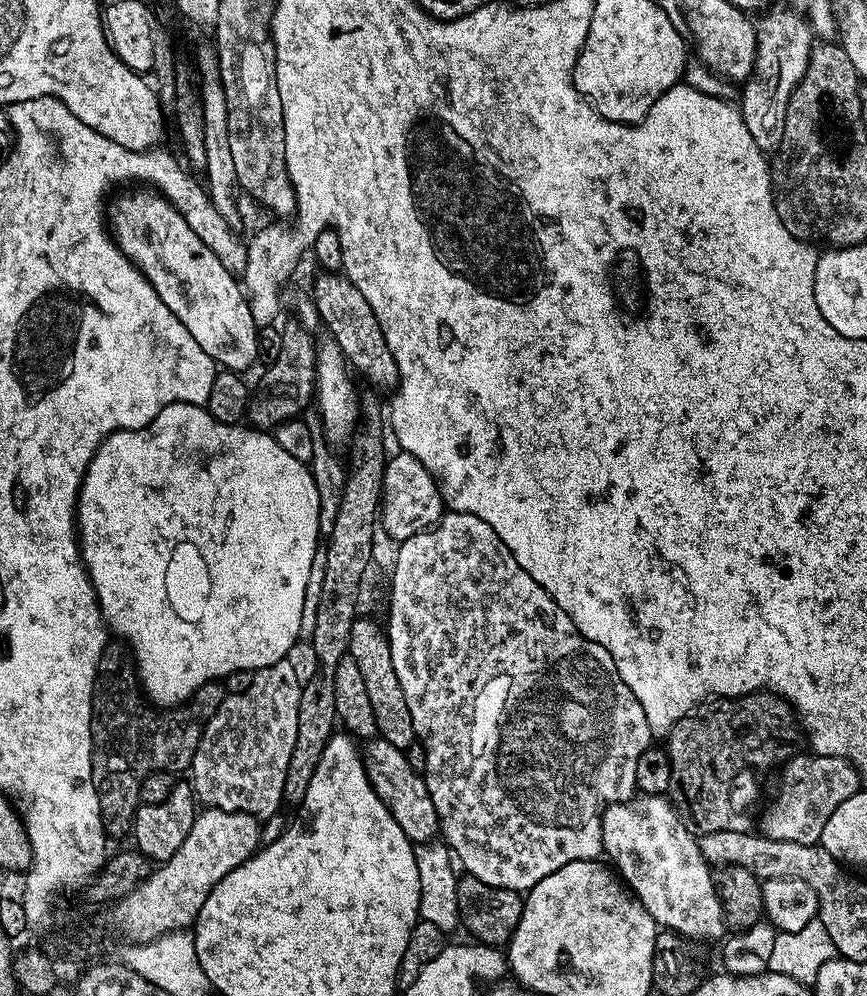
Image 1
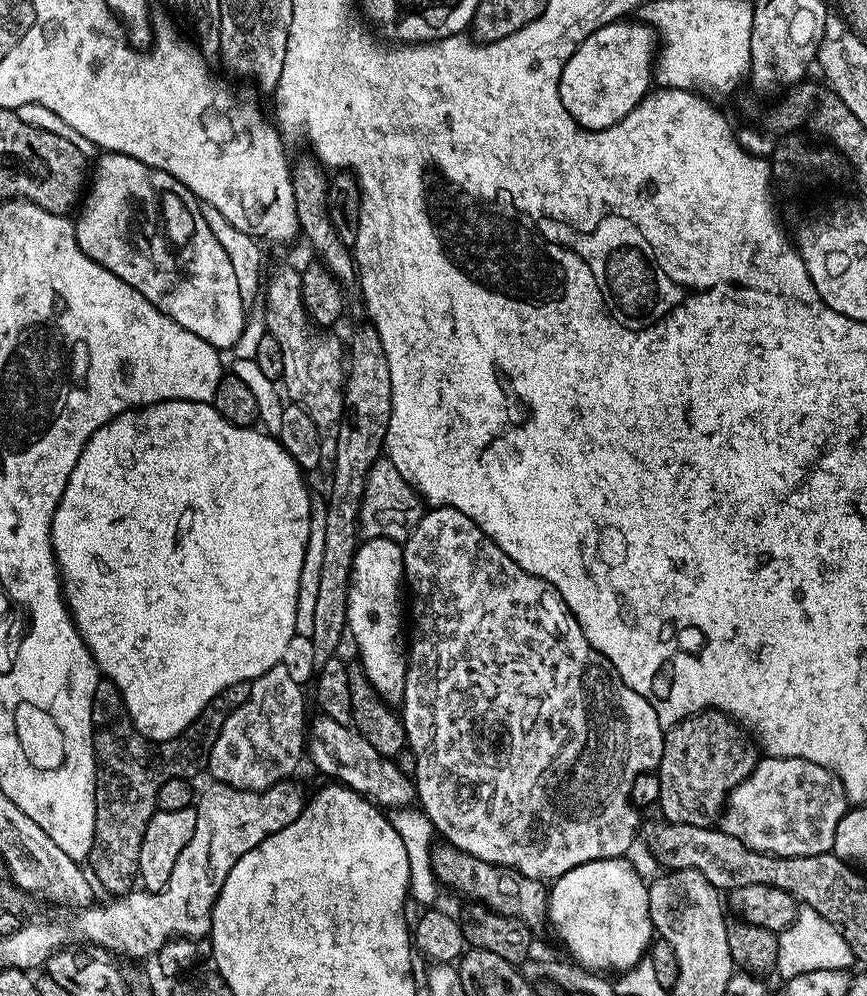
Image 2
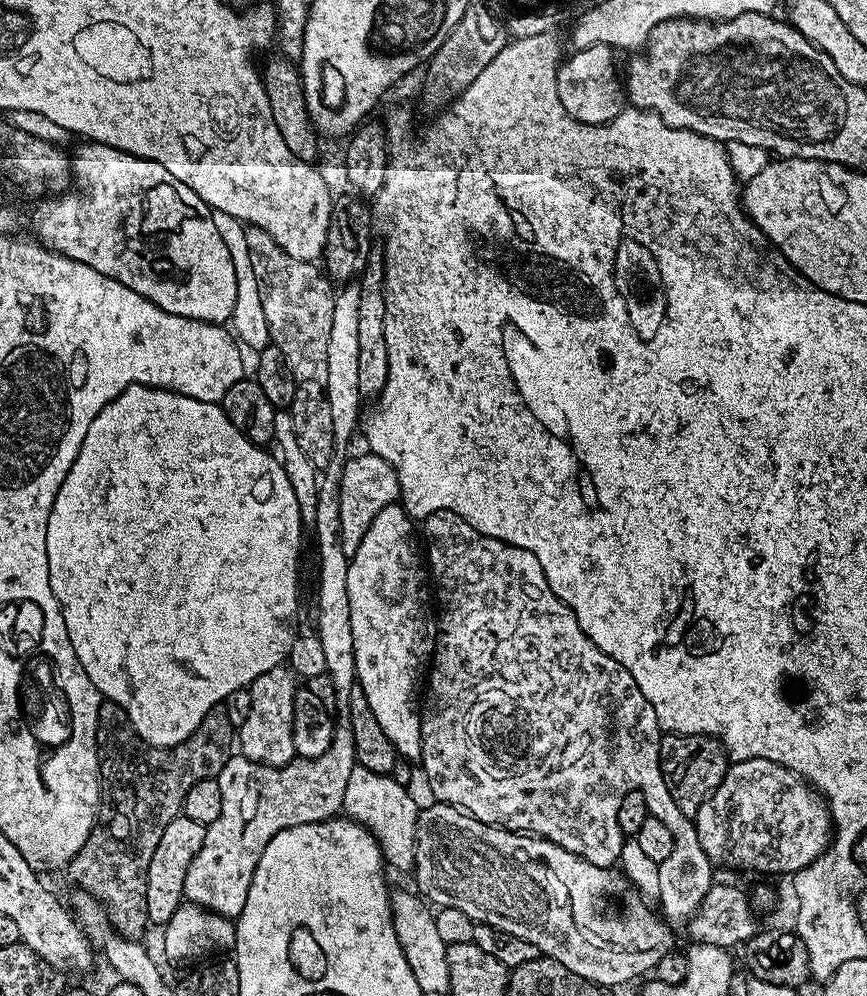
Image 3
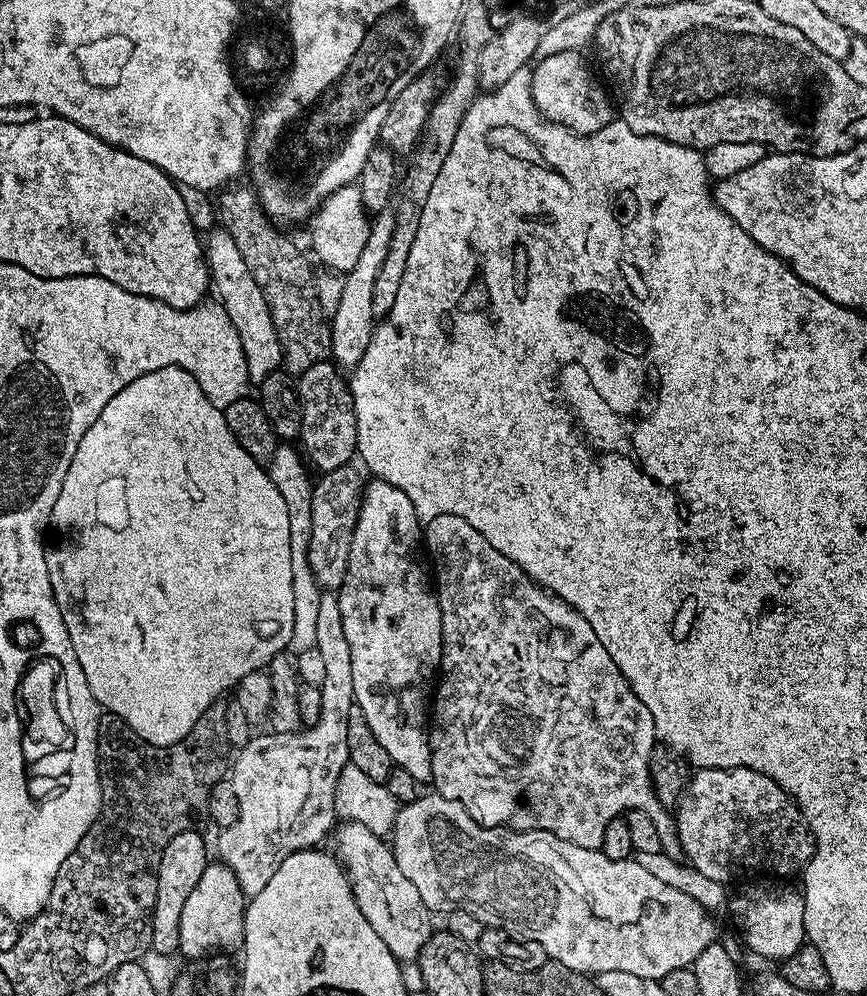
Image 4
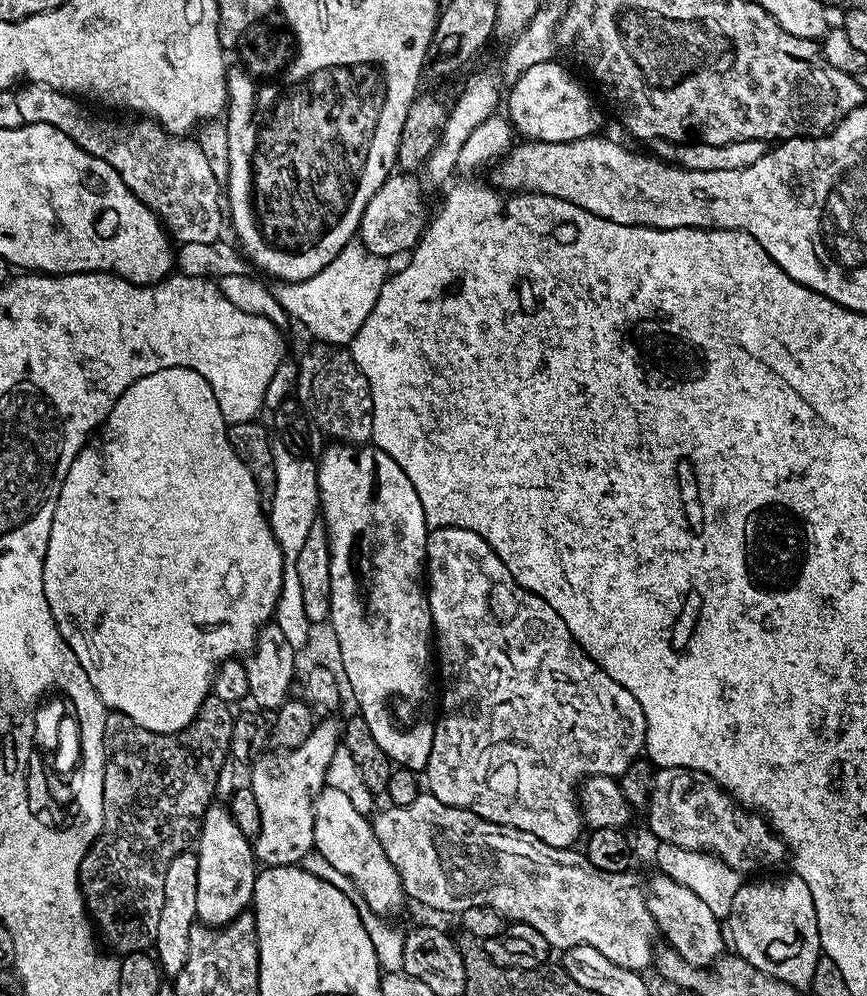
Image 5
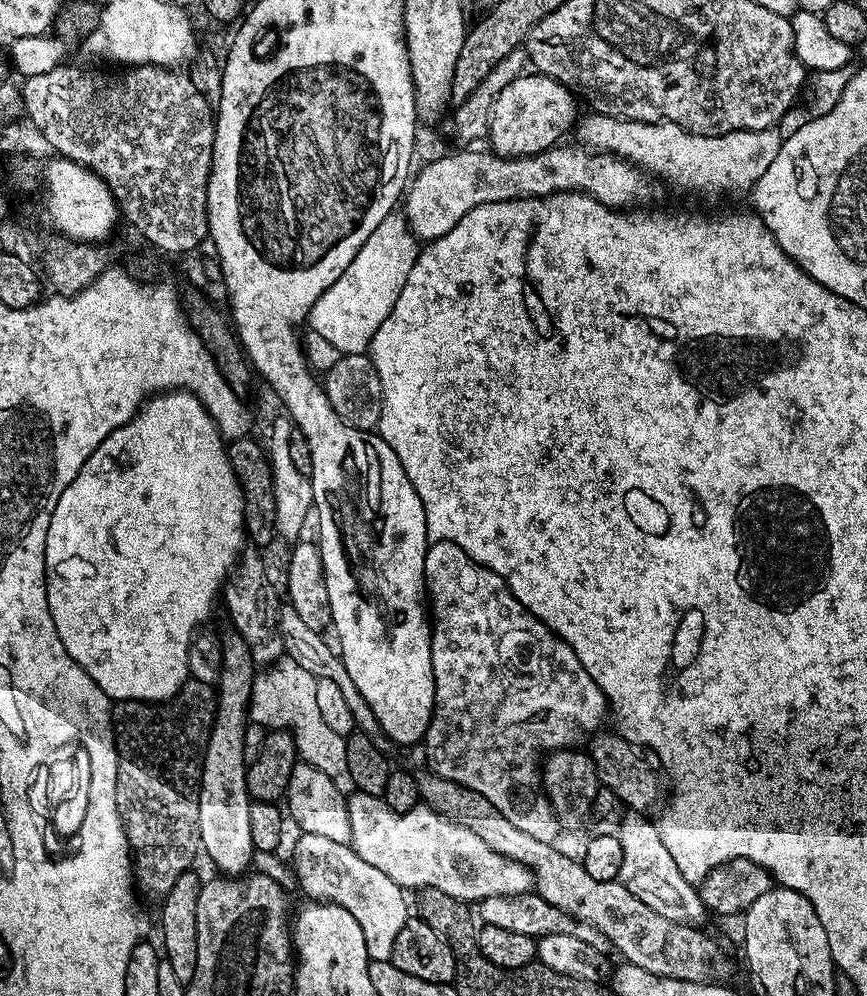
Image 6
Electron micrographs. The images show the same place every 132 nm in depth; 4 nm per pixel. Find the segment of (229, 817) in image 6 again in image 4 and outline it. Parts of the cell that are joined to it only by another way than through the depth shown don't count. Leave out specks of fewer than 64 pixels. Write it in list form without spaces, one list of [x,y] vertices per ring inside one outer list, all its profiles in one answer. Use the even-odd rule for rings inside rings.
[[[210,862],[206,870],[202,870],[202,878],[198,878],[190,898],[186,898],[186,907],[182,909],[182,922],[178,926],[182,934],[179,955],[200,960],[219,952],[239,953],[244,946],[245,907],[246,897],[234,872],[223,862]]]

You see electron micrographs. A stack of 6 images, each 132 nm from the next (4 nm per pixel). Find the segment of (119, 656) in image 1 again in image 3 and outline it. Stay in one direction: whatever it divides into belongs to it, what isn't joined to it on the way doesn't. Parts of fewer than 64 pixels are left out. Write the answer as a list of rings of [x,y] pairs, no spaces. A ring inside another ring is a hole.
[[[111,702],[101,703],[96,723],[96,755],[100,757],[100,811],[96,814],[96,824],[90,838],[86,838],[80,853],[67,865],[66,872],[72,875],[76,886],[89,892],[104,907],[112,927],[127,940],[140,940],[143,932],[150,928],[146,914],[146,874],[150,870],[150,858],[154,858],[154,850],[162,839],[162,830],[166,830],[166,826],[181,815],[182,802],[190,786],[203,780],[217,779],[233,752],[234,729],[224,703],[215,704],[209,710],[190,738],[169,748],[159,748],[144,741],[128,721],[122,706]]]

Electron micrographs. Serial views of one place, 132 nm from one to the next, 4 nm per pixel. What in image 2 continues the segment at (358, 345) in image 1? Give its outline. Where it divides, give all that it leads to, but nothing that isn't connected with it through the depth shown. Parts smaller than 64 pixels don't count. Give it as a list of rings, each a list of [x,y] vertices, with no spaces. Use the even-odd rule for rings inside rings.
[[[305,154],[295,158],[292,169],[292,185],[295,192],[295,208],[298,214],[300,232],[308,240],[309,244],[316,250],[321,263],[339,283],[350,288],[357,283],[358,273],[356,271],[355,259],[349,247],[338,238],[333,223],[330,222],[328,208],[328,181],[327,169],[311,154]]]

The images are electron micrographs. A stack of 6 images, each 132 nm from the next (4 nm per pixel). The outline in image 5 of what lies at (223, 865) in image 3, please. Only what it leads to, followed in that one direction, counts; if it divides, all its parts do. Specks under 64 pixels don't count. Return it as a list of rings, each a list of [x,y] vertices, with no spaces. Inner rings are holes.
[[[332,718],[321,719],[324,721],[321,724],[319,721],[313,727],[310,738],[306,738],[306,742],[302,742],[300,746],[284,751],[265,751],[250,764],[250,769],[252,769],[250,787],[254,794],[254,802],[258,804],[258,818],[260,819],[260,829],[254,837],[254,851],[261,865],[269,868],[292,866],[292,856],[302,860],[307,852],[313,851],[316,796],[325,787],[326,766],[330,766],[330,758],[334,756],[342,740],[341,725],[328,719]]]

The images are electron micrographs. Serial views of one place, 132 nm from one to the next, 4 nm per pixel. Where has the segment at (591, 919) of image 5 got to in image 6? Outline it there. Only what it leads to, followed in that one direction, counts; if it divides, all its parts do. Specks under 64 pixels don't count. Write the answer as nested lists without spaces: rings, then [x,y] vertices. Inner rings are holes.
[[[357,791],[347,797],[347,806],[352,835],[350,847],[363,861],[388,874],[405,890],[433,888],[450,894],[450,898],[465,902],[479,902],[491,896],[517,896],[533,891],[532,872],[525,864],[519,864],[490,850],[490,846],[486,846],[486,842],[482,842],[482,838],[478,838],[474,830],[430,807],[418,806],[409,812],[395,812],[386,806],[383,798]]]

